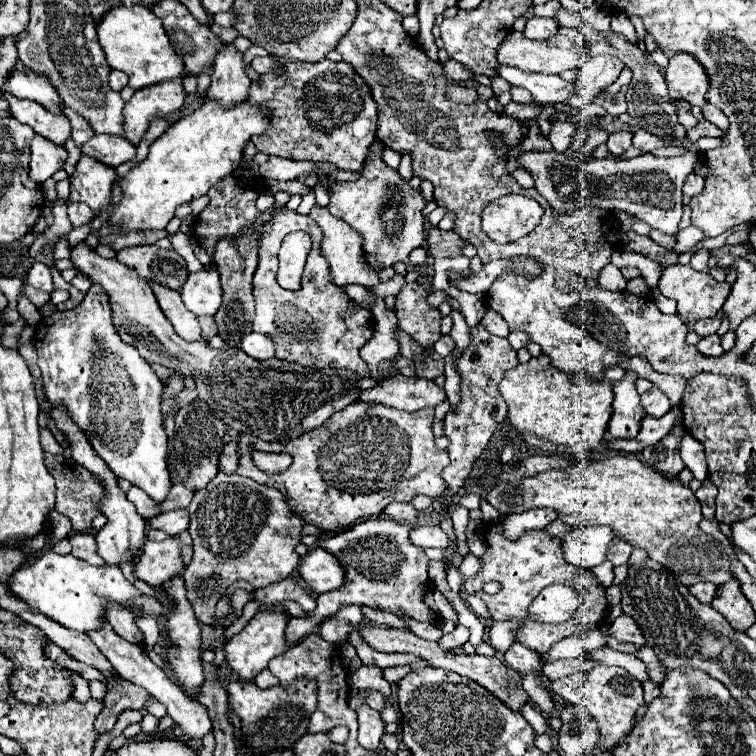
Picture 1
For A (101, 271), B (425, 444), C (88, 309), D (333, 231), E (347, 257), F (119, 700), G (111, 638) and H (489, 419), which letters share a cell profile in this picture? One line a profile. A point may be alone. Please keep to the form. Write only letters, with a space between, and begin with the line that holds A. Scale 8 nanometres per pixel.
A
B
C
D E
F
G
H

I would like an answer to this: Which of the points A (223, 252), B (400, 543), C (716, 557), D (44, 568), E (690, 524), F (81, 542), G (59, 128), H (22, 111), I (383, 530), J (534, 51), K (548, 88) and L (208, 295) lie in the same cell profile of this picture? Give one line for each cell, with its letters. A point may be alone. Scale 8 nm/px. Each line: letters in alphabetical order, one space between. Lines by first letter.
A
B I
C E
D
F
G H
J
K
L

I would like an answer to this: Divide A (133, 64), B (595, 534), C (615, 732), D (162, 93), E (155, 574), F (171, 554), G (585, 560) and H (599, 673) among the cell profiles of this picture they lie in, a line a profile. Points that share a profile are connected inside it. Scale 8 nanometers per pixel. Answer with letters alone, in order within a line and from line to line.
A
B G
C H
D
E F

